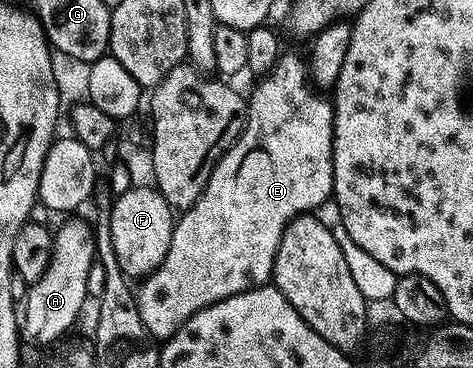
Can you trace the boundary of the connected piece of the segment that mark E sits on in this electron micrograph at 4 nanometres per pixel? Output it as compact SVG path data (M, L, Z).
M282 53L277 63L273 66L268 74L260 79L261 82L250 93L247 98L247 117L245 120L245 128L241 131L241 135L237 137L236 142L222 154L218 162L214 162L213 171L207 180L205 189L201 191L200 198L197 199L195 205L189 207L176 219L173 235L171 236L171 244L167 256L161 261L158 270L154 270L148 278L140 283L141 291L137 290L135 294L135 305L137 308L137 317L143 323L146 331L153 330L153 334L160 340L167 340L170 335L182 326L187 320L191 320L191 316L195 316L195 312L199 312L203 308L207 308L216 302L227 300L231 296L241 294L244 290L251 290L258 286L264 286L272 279L273 265L276 260L276 252L280 246L281 237L284 235L285 229L289 226L294 218L301 215L308 215L313 210L313 202L330 201L331 198L331 102L328 97L313 98L313 90L305 83L305 77L310 77L311 70L307 65L306 59L301 58L297 54Z

